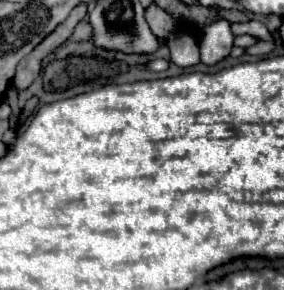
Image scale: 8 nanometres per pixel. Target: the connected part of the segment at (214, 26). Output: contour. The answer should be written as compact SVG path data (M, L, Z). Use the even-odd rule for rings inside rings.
M216 20L200 30L200 58L204 64L212 66L226 58L232 50L232 32L228 20Z

